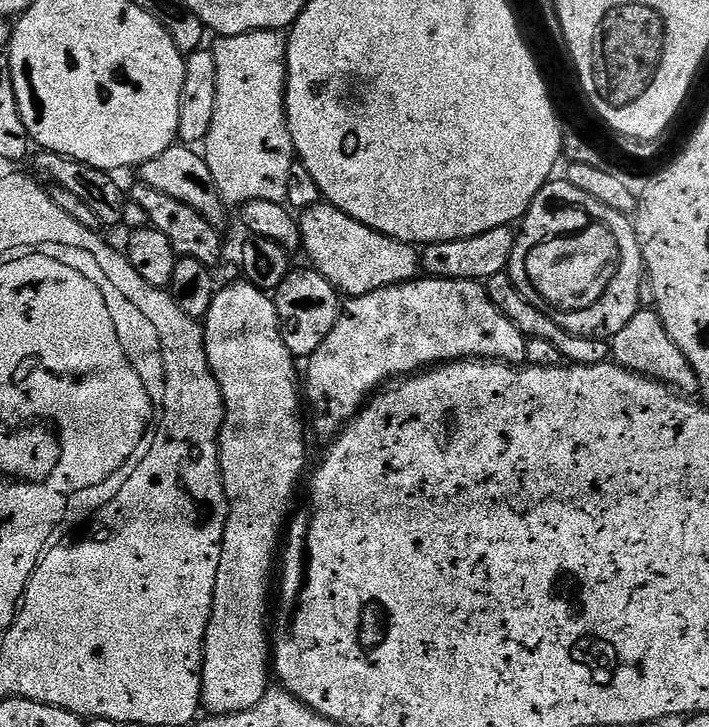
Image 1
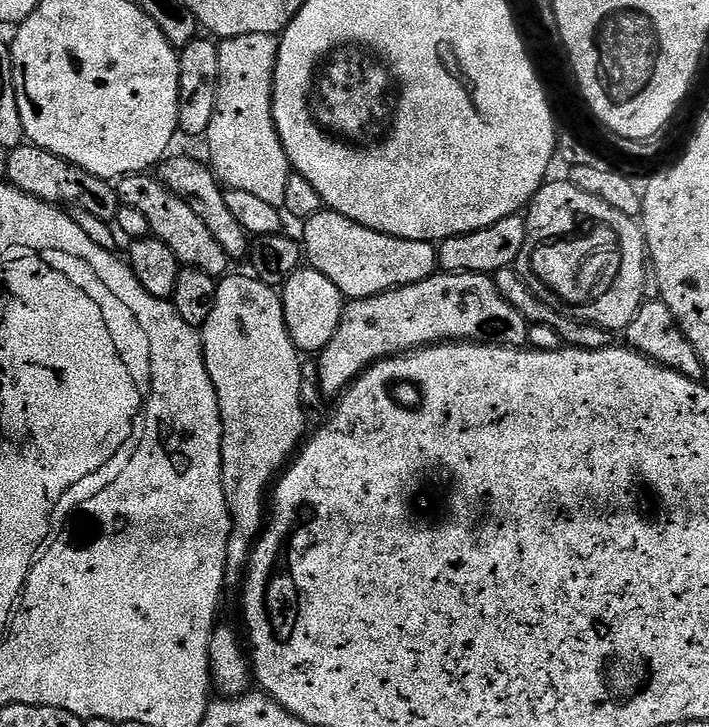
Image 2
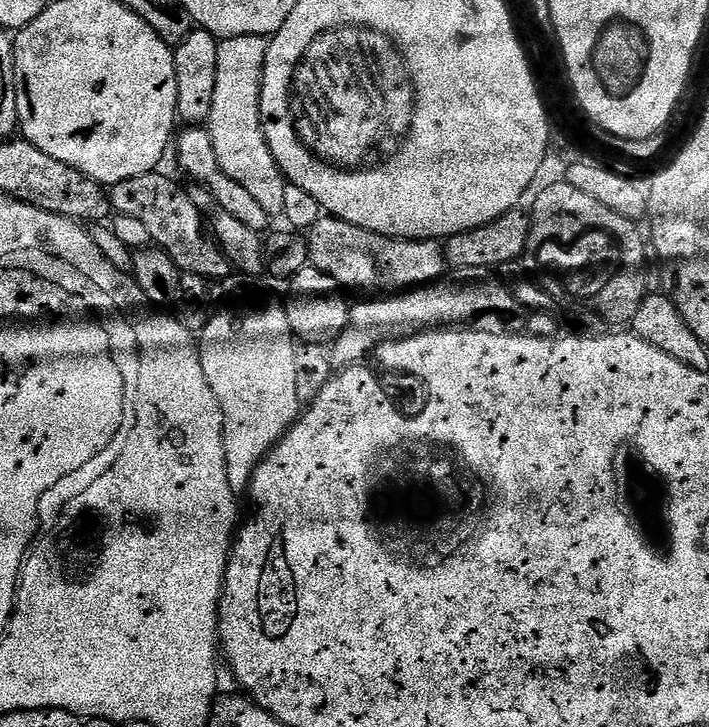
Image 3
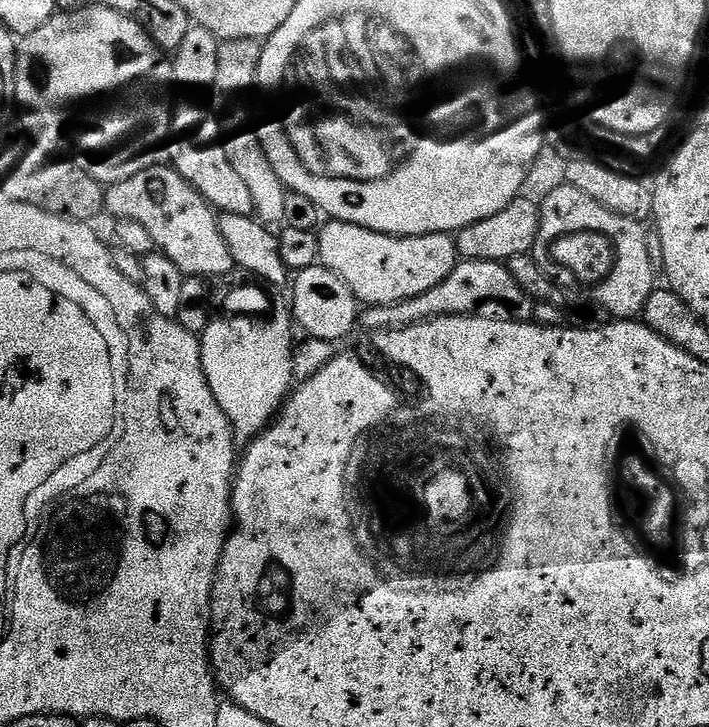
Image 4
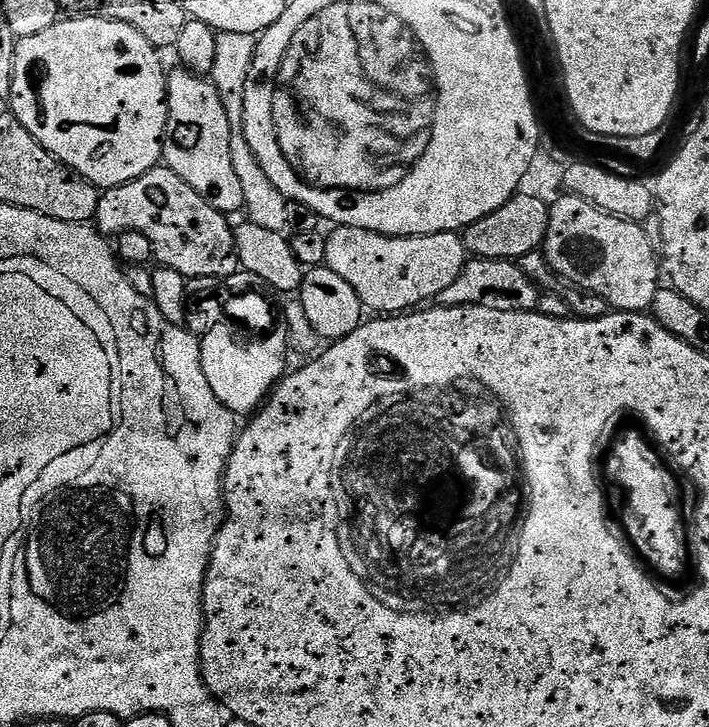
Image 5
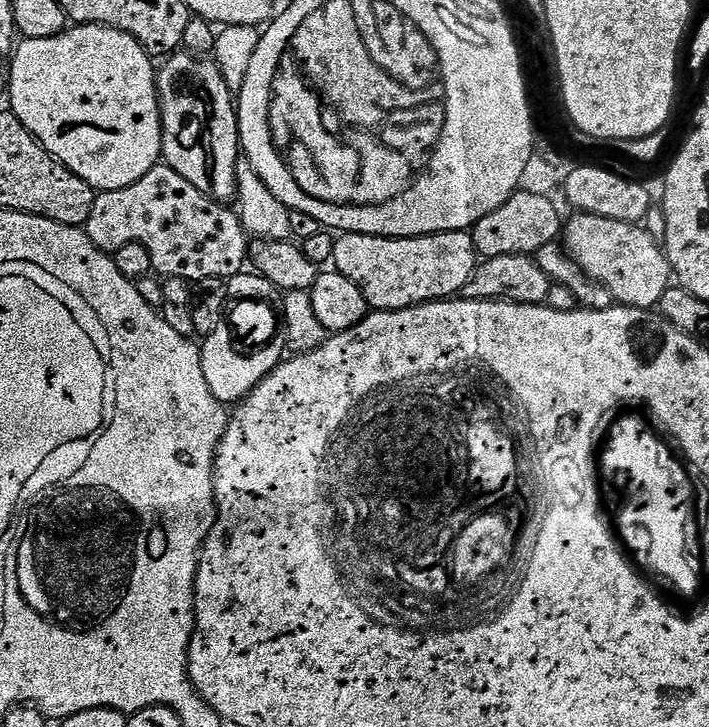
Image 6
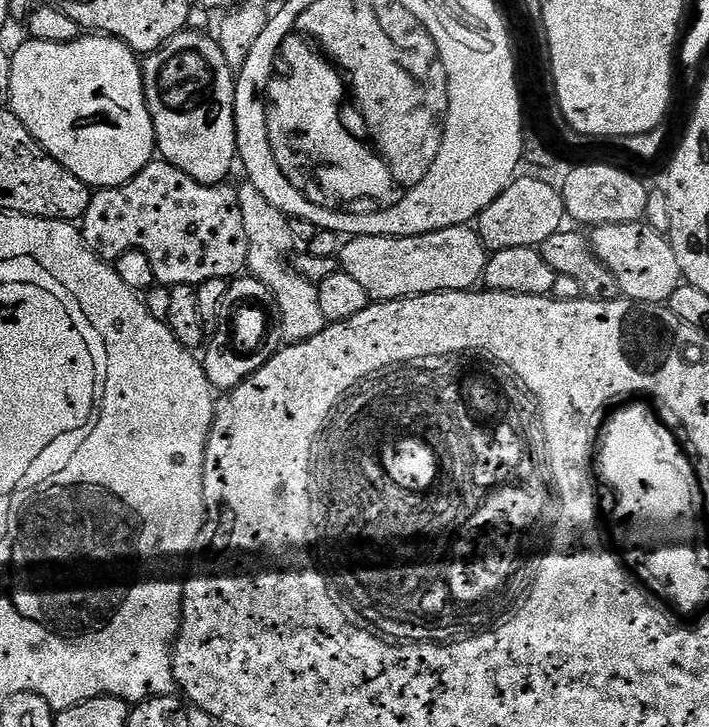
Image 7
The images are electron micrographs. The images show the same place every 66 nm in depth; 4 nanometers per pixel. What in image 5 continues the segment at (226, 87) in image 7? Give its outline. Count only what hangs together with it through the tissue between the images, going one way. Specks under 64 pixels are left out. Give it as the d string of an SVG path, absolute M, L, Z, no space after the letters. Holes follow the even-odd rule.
M177 66L172 72L167 73L168 77L168 130L164 134L164 155L163 163L186 186L198 190L210 206L214 206L220 212L233 214L232 212L241 211L244 208L244 194L242 192L242 182L238 182L238 174L234 170L232 161L232 133L234 131L234 122L228 116L228 111L224 105L224 98L221 92L216 89L216 85L211 79L203 75L196 75L184 66Z

